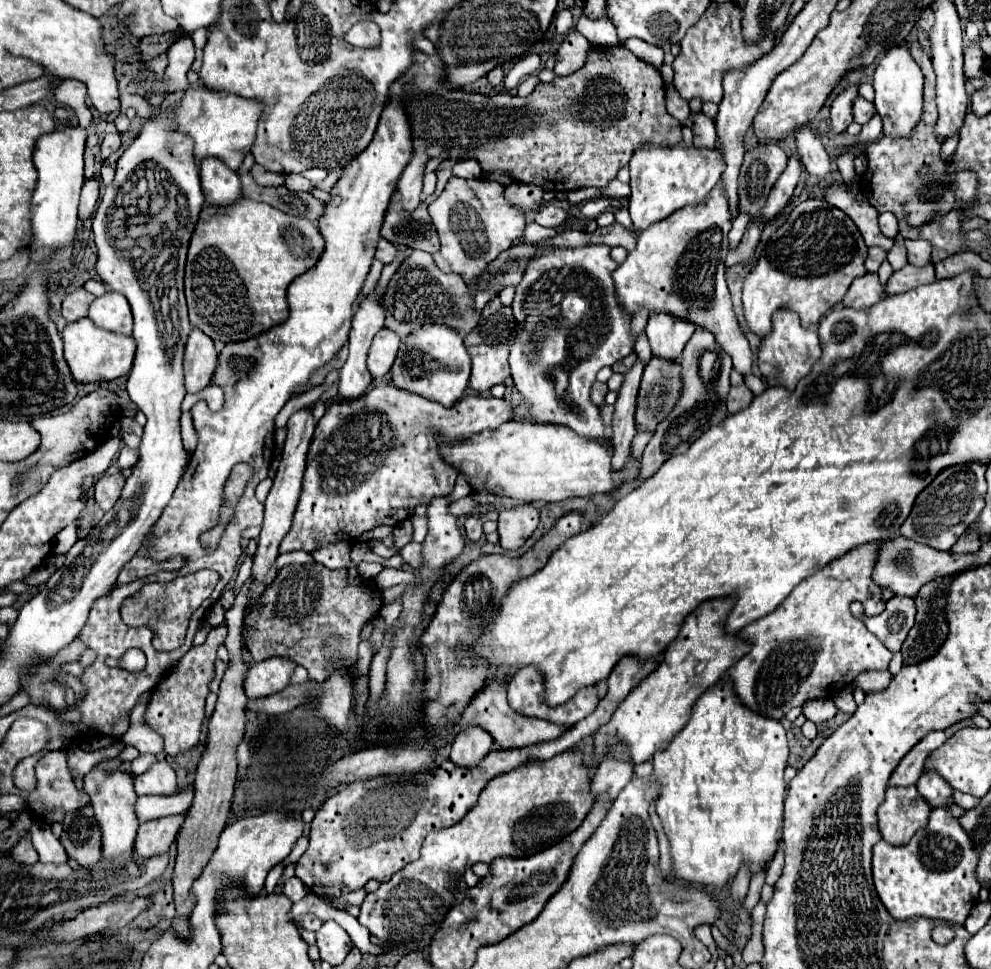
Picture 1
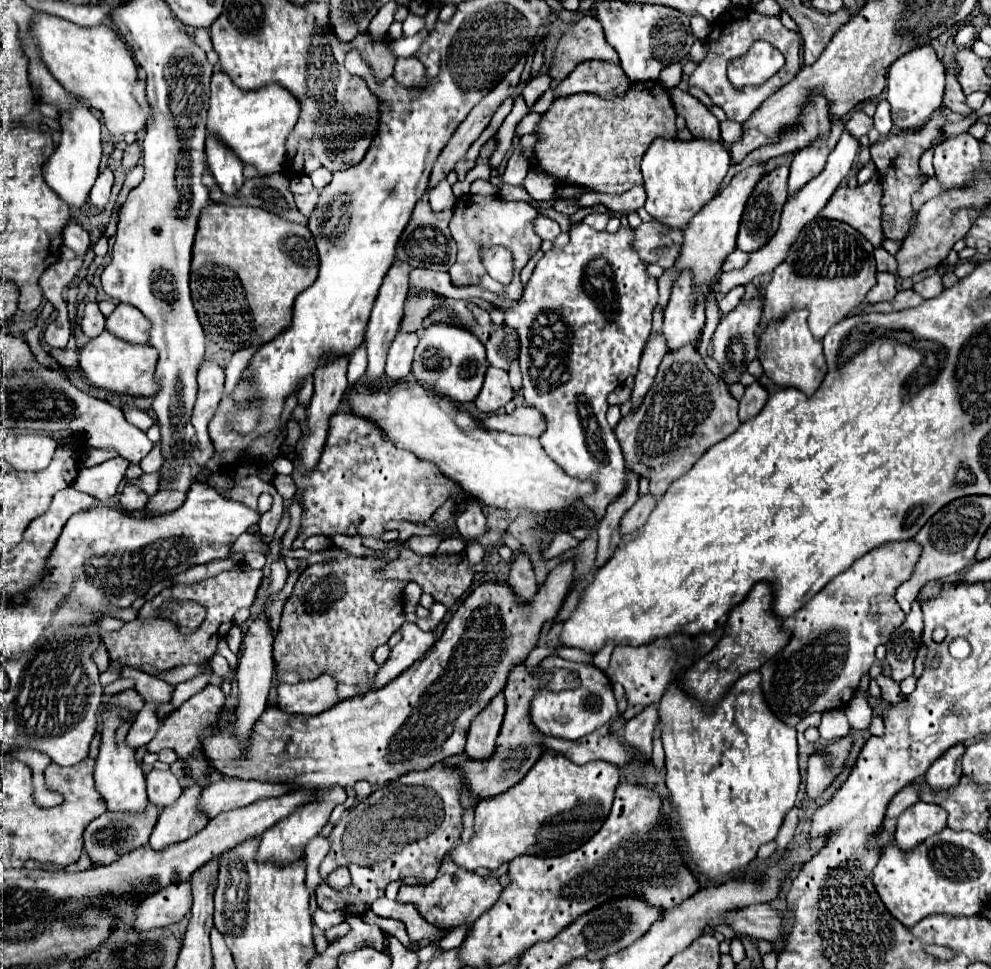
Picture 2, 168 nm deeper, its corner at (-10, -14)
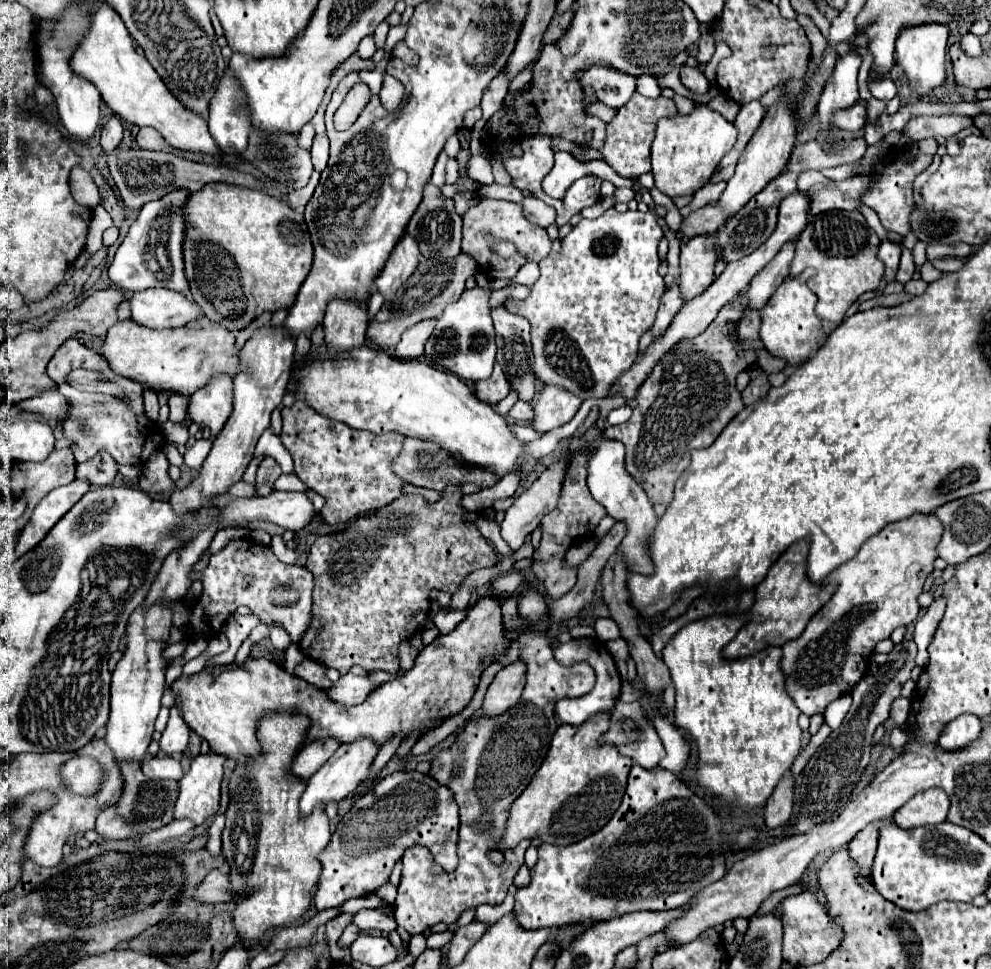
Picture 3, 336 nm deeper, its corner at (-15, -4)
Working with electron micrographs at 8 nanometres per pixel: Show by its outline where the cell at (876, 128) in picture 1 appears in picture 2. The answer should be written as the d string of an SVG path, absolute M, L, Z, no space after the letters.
M886 101L878 103L878 109L874 113L874 127L878 129L878 133L882 137L886 137L892 129L892 121L890 121L890 105Z

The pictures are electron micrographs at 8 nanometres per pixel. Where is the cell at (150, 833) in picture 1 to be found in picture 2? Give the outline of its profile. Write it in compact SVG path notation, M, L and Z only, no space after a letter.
M190 785L178 797L178 801L166 807L156 821L156 827L150 835L148 845L154 851L162 851L172 843L180 843L202 831L208 823L208 817L198 811L198 797L202 787Z

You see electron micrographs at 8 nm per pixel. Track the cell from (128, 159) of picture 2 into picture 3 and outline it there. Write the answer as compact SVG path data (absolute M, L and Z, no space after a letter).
M141 127L141 131L137 133L137 143L139 143L141 149L153 149L153 151L161 151L163 149L161 135L151 127Z

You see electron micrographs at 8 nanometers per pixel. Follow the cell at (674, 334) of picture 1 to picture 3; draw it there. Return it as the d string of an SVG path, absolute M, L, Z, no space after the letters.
M711 235L691 237L681 245L681 275L679 287L683 301L689 301L701 295L713 283L713 267L717 261L715 243Z

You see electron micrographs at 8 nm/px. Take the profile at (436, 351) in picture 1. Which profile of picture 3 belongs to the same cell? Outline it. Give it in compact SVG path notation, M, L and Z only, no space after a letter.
M535 262L526 263L518 271L513 279L492 279L489 287L473 287L473 289L465 289L463 295L459 297L459 301L447 305L447 309L441 313L441 317L437 319L435 331L429 337L427 345L425 345L425 361L435 365L435 367L445 367L451 373L455 373L461 379L467 381L479 381L479 379L487 379L493 371L493 363L495 363L495 327L491 321L491 305L489 305L489 295L495 289L503 289L510 284L521 284L532 286L539 278L539 266Z

